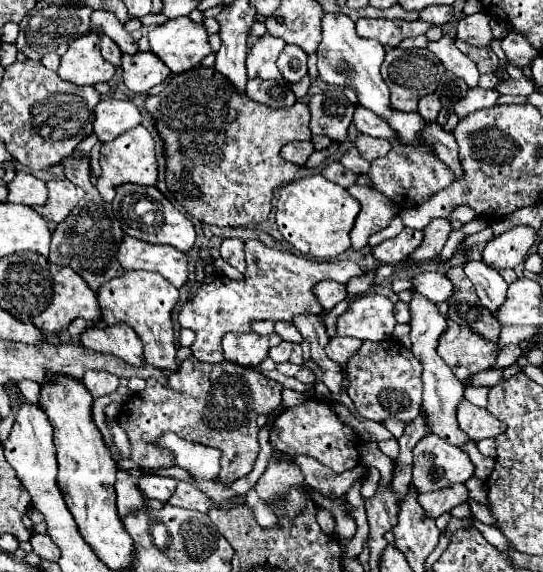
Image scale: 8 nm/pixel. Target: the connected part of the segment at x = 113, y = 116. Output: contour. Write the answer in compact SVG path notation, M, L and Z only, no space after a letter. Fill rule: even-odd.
M103 98L95 108L93 132L101 142L111 142L141 122L141 112L131 100Z

